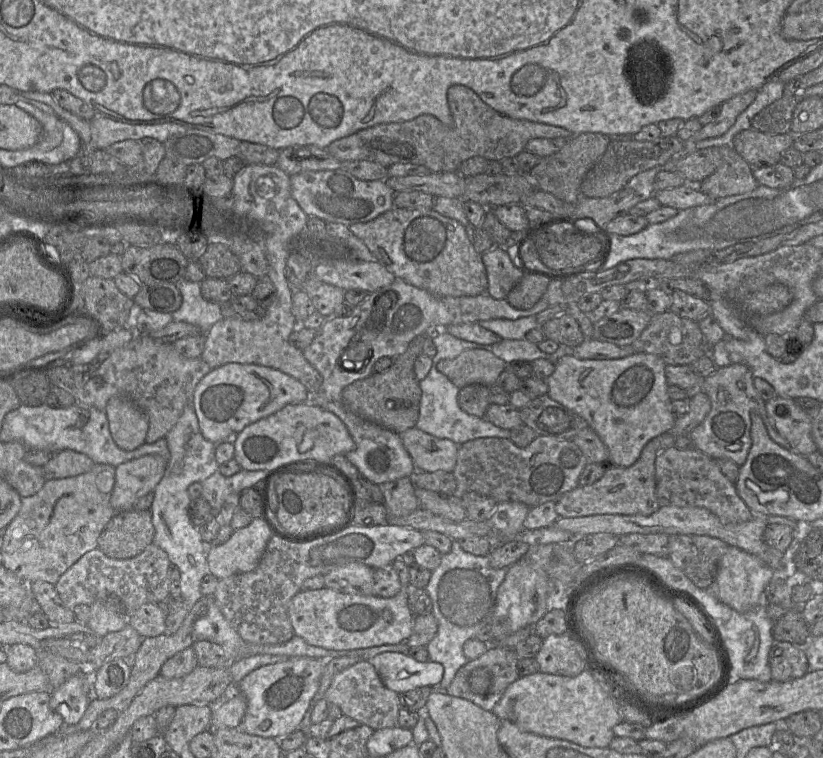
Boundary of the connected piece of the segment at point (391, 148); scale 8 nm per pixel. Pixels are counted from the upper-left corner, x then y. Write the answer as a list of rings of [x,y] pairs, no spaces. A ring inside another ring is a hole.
[[[456,84],[449,87],[447,101],[453,116],[454,125],[448,127],[430,114],[422,114],[405,122],[391,122],[377,124],[359,130],[349,136],[337,139],[330,143],[326,150],[340,162],[354,160],[369,160],[384,167],[396,163],[423,165],[430,172],[457,172],[460,165],[469,158],[481,156],[487,160],[501,161],[505,158],[514,158],[525,150],[526,144],[535,138],[564,138],[573,134],[562,127],[529,120],[516,120],[507,117],[485,104],[470,88]]]

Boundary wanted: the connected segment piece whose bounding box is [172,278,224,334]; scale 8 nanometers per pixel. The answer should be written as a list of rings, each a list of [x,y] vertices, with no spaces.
[[[182,278],[175,285],[182,295],[182,304],[172,313],[173,321],[193,324],[204,334],[213,324],[224,318],[220,304],[202,296],[200,282]]]

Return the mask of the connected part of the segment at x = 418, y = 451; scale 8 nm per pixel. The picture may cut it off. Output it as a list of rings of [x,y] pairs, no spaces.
[[[416,427],[404,431],[400,437],[416,471],[454,470],[459,446],[452,440],[433,436]]]

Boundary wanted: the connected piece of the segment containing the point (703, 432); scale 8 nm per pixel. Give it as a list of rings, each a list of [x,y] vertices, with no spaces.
[[[731,363],[718,368],[713,374],[701,380],[697,390],[703,391],[709,398],[711,408],[704,421],[693,429],[689,437],[694,448],[713,459],[729,459],[742,466],[751,448],[751,412],[756,412],[763,420],[771,439],[789,450],[788,441],[783,438],[768,418],[763,401],[754,387],[751,369],[740,363]]]

